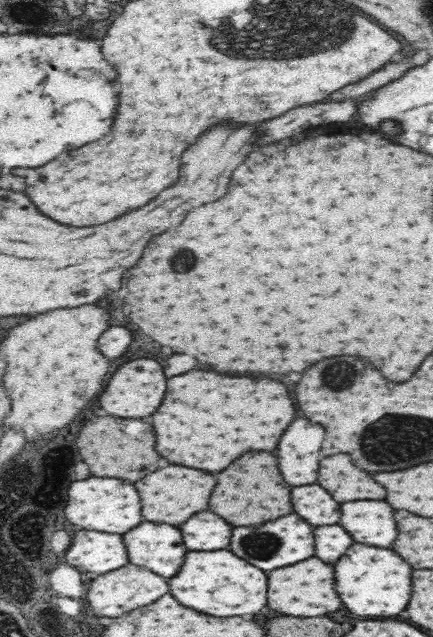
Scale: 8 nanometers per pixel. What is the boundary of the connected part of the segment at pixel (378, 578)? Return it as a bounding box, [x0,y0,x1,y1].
[334,543,410,617]

